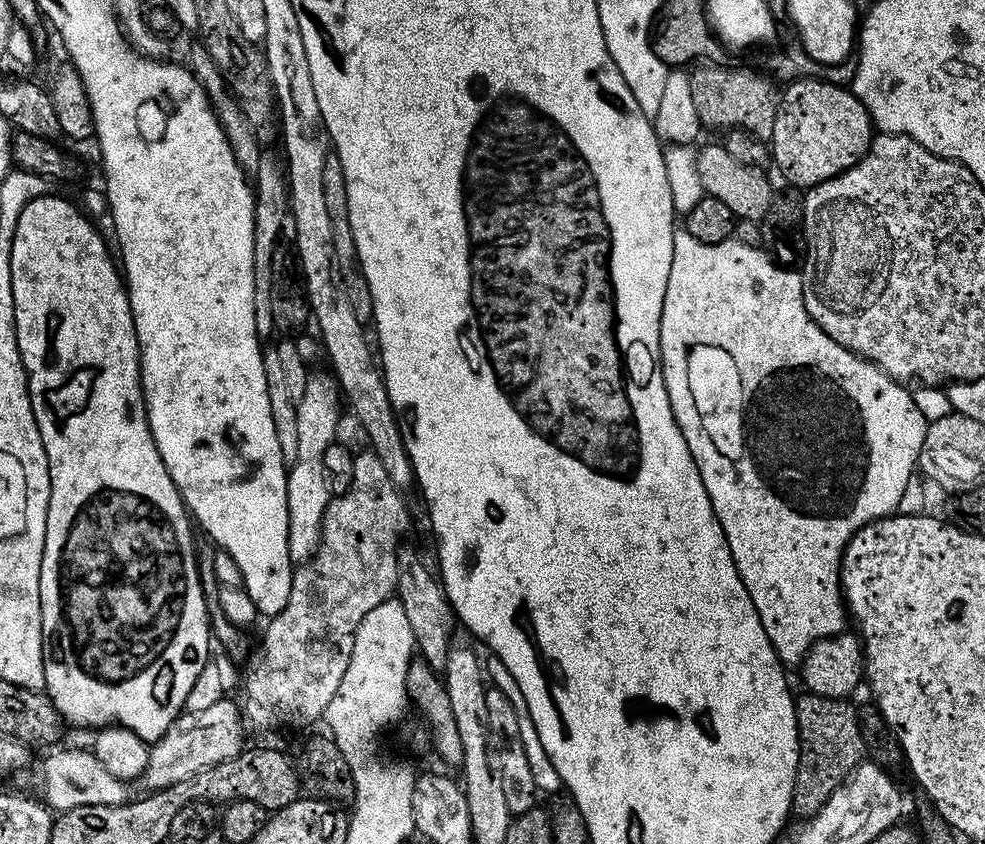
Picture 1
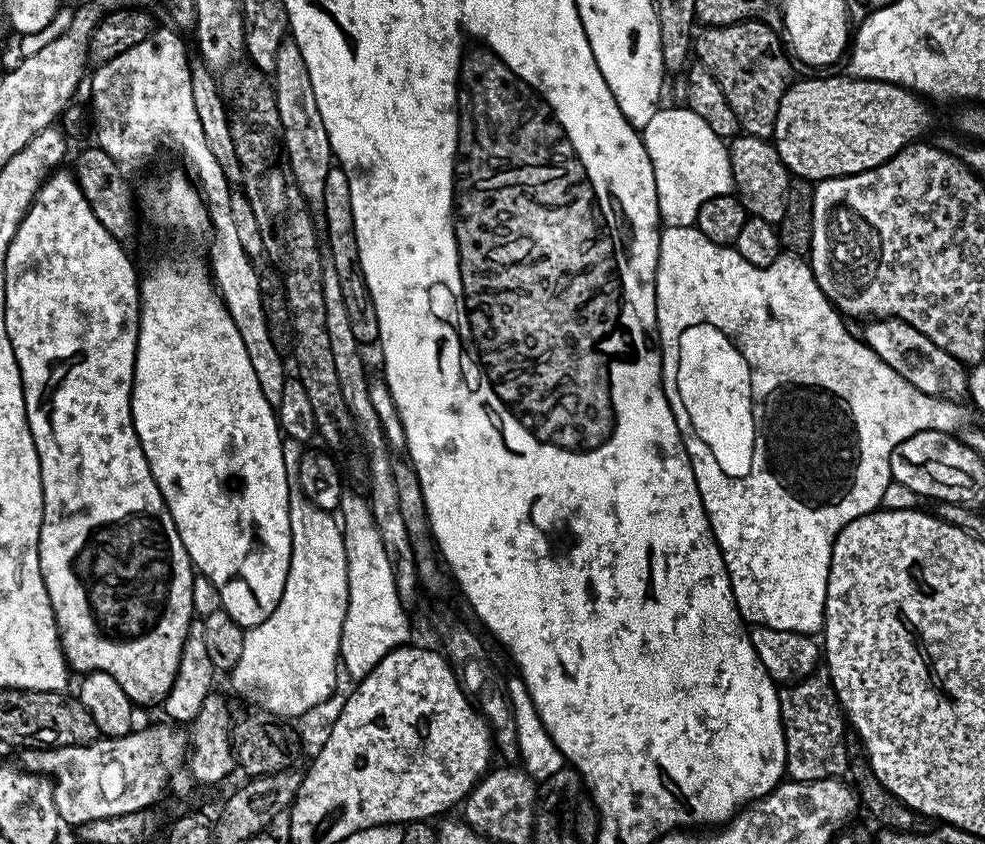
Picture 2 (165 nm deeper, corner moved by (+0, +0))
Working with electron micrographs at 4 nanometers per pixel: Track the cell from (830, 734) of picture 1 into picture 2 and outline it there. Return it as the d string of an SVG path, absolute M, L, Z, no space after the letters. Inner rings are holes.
M813 674L799 682L780 698L780 718L784 722L786 754L788 755L787 775L802 782L831 780L845 771L850 751L844 745L846 717L836 700L832 682L824 674Z

